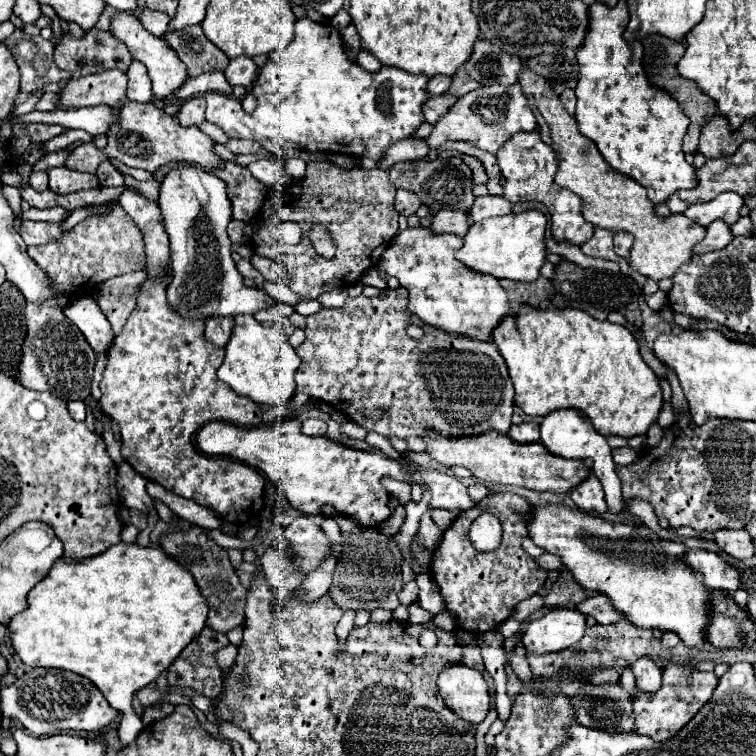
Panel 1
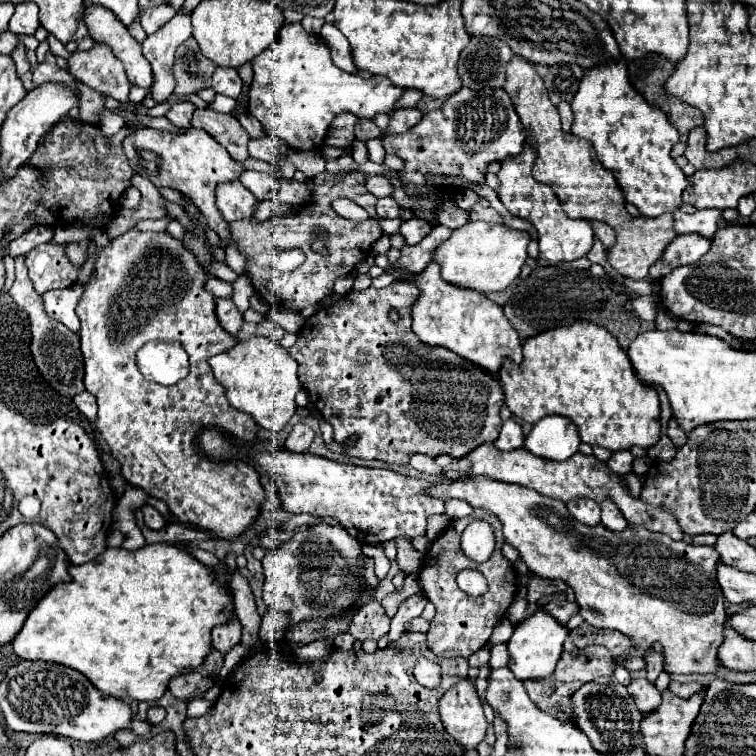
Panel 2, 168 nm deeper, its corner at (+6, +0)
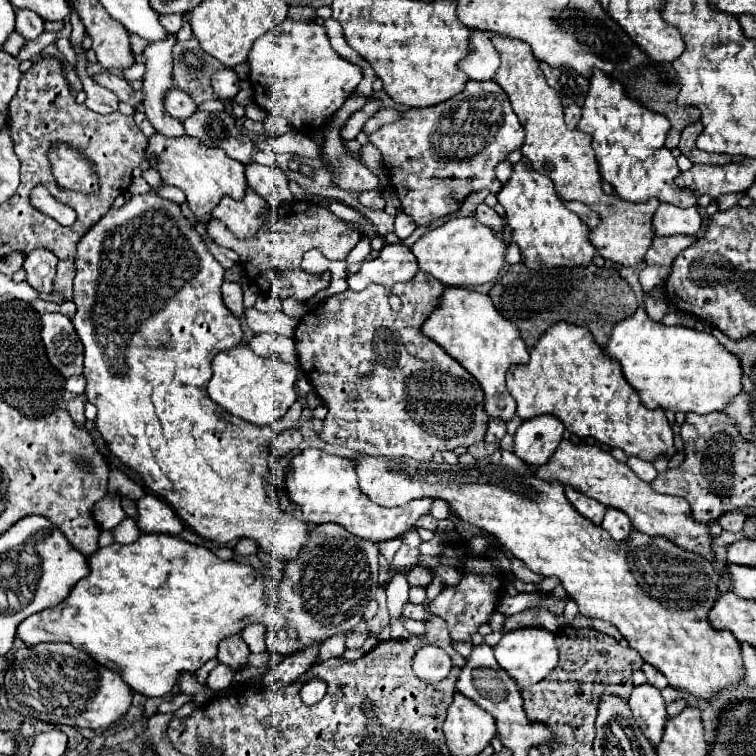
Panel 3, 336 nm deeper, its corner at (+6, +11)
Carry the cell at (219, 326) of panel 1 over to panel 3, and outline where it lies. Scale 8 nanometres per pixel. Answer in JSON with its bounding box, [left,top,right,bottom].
[222,283,244,317]

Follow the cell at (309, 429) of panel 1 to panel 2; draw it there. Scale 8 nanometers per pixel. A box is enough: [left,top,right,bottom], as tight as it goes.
[286,422,314,452]

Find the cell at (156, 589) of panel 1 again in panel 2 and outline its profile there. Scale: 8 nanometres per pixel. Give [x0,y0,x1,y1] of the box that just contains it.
[12,544,234,700]

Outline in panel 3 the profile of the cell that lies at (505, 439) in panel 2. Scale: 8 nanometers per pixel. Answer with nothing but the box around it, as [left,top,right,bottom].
[484,417,506,443]

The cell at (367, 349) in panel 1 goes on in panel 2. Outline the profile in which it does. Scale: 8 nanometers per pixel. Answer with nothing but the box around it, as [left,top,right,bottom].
[288,282,504,466]

